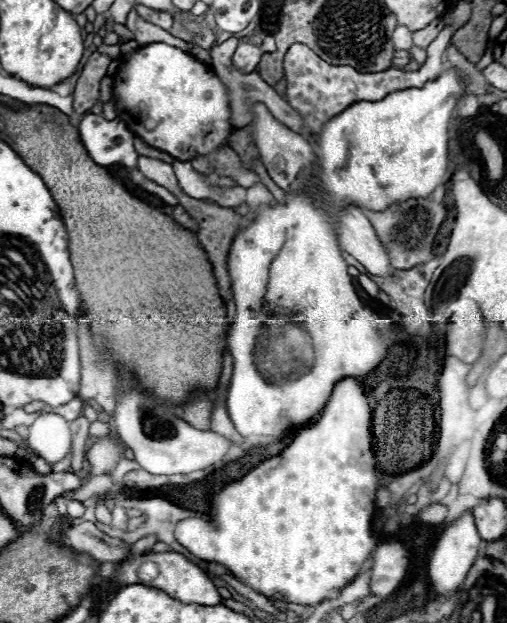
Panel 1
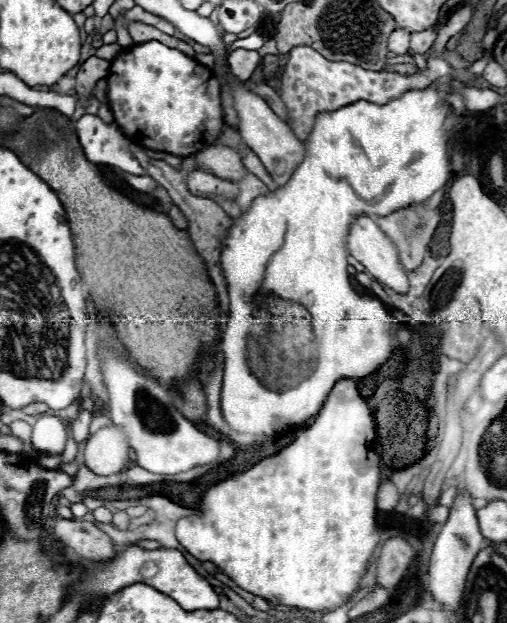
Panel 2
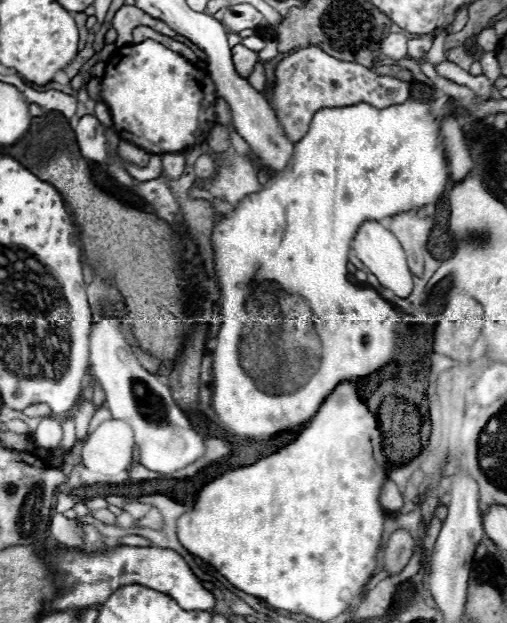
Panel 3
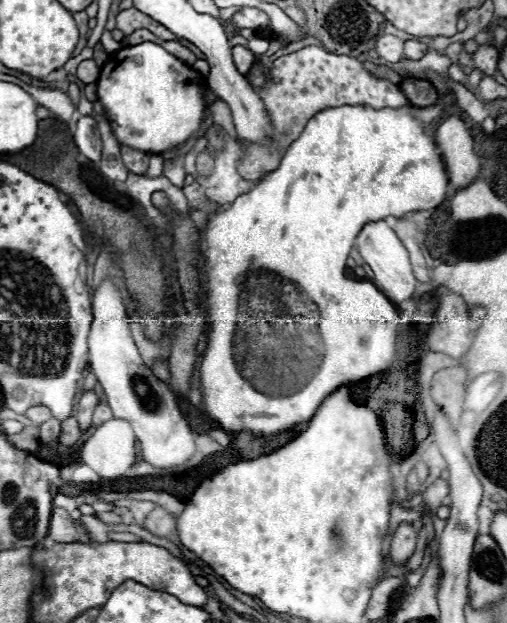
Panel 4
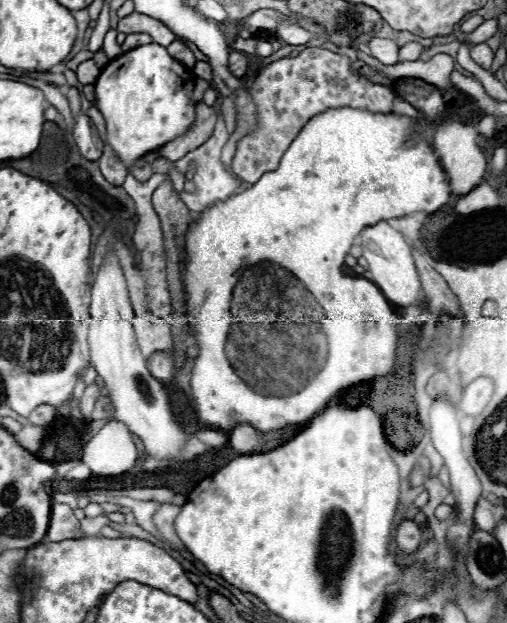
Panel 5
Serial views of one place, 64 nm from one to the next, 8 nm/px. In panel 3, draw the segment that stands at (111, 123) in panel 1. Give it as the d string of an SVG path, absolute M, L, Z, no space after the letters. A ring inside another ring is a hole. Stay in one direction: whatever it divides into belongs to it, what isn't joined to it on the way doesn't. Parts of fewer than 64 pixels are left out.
M82 116L76 126L76 140L84 158L92 162L106 162L108 144L104 136L104 126L96 120L96 116ZM126 166L126 170L136 178L136 180L154 180L156 178L156 170L154 168L136 168L136 166Z

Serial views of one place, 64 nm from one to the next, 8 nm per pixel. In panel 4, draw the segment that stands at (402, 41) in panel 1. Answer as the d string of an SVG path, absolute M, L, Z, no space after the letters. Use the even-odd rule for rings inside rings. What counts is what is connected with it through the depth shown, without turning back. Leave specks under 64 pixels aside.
M380 36L376 40L374 50L382 60L386 60L390 64L396 64L396 62L402 60L402 48L404 48L404 42L400 38L396 38L396 36Z

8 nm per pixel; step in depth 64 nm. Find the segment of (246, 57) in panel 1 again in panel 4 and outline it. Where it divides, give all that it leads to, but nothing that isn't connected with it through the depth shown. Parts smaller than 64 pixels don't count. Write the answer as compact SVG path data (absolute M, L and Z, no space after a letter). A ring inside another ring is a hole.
M234 46L234 64L236 64L236 70L238 70L240 74L244 74L244 76L248 74L254 58L256 58L256 56L254 56L250 50L246 50L246 48L242 48L242 46Z

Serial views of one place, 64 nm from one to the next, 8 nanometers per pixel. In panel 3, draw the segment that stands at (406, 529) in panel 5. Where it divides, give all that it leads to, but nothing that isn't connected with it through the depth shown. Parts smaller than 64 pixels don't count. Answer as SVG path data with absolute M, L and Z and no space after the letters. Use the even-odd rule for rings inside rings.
M400 528L396 530L390 540L388 540L388 548L384 550L384 568L390 574L398 574L402 572L402 568L408 564L412 552L414 552L414 538L410 536L408 530Z

